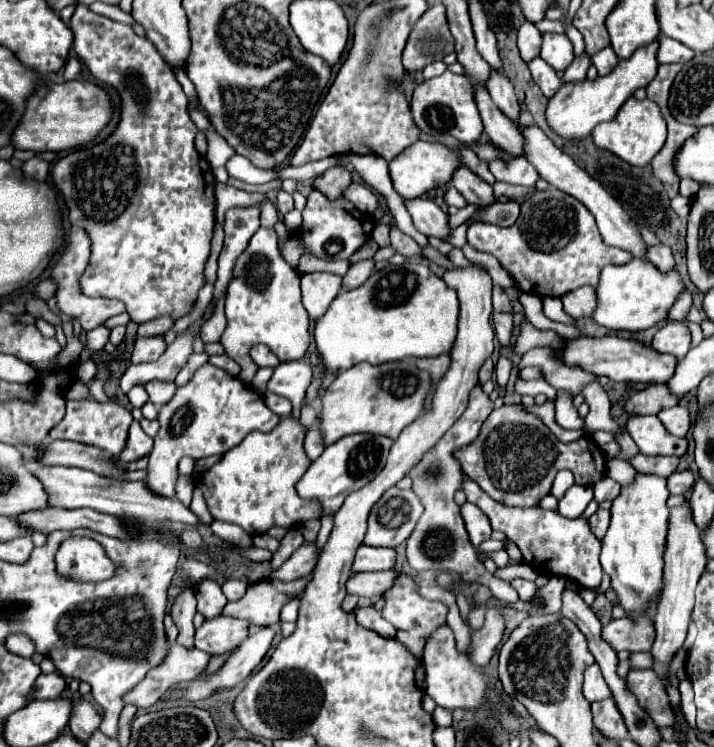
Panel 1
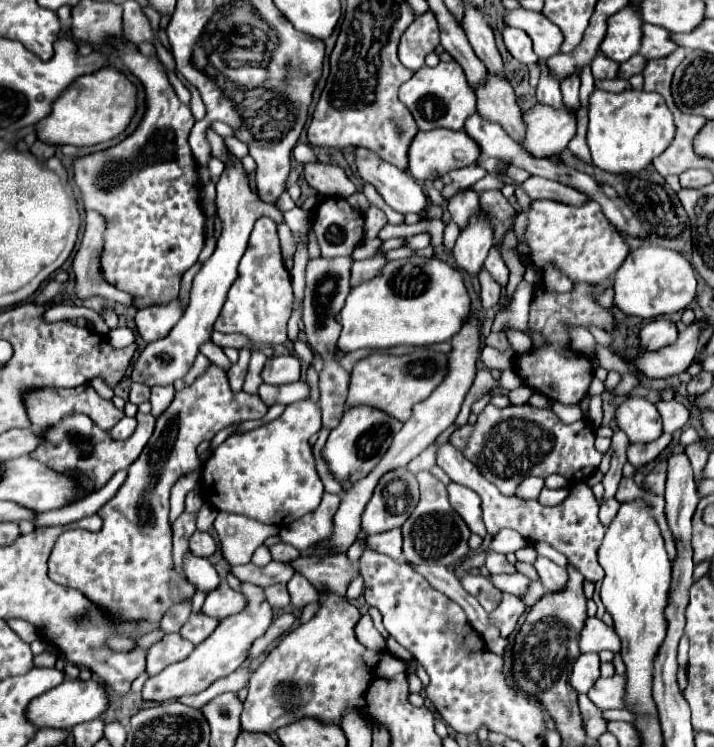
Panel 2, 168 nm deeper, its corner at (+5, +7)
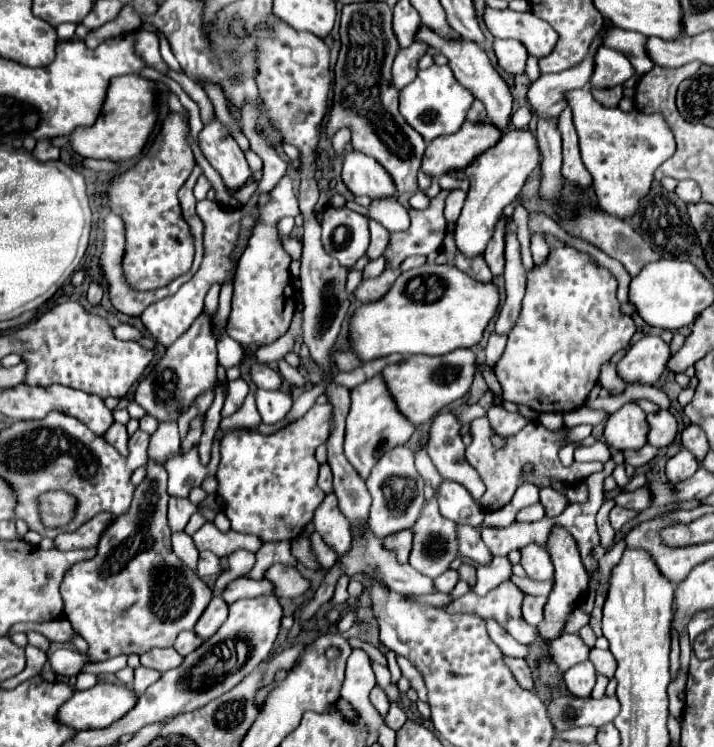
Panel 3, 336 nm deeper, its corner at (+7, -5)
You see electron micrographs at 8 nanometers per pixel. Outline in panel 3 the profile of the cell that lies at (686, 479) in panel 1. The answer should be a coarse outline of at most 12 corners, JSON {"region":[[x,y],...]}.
{"region":[[647,486],[633,492],[619,492],[615,504],[629,510],[645,510],[651,506]]}

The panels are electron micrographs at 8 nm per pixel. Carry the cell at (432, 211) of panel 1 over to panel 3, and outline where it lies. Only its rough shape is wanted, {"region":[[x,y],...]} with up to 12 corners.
{"region":[[345,154],[341,178],[355,196],[395,194],[371,156]]}

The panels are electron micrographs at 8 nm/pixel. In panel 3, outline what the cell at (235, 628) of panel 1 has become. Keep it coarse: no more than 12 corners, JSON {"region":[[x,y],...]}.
{"region":[[193,630],[181,632],[173,648],[187,656],[203,640]]}

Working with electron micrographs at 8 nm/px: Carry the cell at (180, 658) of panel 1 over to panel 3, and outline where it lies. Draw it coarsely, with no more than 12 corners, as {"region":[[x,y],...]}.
{"region":[[153,648],[141,664],[159,672],[177,668],[183,656],[175,648]]}

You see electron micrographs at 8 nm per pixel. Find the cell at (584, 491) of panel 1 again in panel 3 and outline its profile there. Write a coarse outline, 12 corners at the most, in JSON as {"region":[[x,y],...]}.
{"region":[[541,504],[517,512],[517,522],[537,522],[545,516]]}

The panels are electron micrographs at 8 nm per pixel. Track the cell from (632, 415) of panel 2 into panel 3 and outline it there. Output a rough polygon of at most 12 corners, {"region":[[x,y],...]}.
{"region":[[629,402],[605,422],[605,442],[637,450],[647,440],[647,420]]}

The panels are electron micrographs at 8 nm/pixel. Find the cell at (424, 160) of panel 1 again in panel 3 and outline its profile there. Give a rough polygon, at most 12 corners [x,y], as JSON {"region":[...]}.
{"region":[[465,120],[455,134],[427,146],[429,176],[463,170],[497,144],[503,132],[489,120]]}

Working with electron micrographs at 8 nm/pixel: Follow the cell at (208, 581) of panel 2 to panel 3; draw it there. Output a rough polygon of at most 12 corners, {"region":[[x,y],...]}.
{"region":[[173,532],[173,552],[197,568],[197,548],[185,532]]}

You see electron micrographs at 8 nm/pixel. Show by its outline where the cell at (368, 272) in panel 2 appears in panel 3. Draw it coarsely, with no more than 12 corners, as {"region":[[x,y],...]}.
{"region":[[385,270],[363,280],[355,290],[357,300],[375,302],[389,292],[401,270]]}

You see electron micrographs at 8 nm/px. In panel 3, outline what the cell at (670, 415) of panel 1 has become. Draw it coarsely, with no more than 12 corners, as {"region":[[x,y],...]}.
{"region":[[669,410],[649,414],[647,440],[667,448],[675,440],[677,420]]}

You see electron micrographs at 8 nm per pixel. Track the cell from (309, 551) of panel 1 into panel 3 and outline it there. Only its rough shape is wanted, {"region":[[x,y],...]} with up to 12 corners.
{"region":[[231,580],[221,598],[233,604],[273,592],[269,580]]}

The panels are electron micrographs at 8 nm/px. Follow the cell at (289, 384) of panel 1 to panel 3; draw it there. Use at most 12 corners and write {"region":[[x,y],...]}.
{"region":[[253,364],[251,380],[257,388],[277,390],[281,376],[265,364]]}

